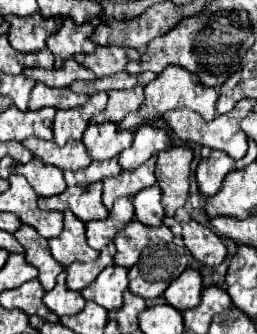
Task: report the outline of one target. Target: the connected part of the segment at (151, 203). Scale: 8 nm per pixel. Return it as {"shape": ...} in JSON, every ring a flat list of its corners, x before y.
{"shape":[[157,185,137,193,133,203,135,203,135,217,141,223,145,223,145,225,161,225,161,221,165,217,161,195,163,193,161,193,161,189]]}

